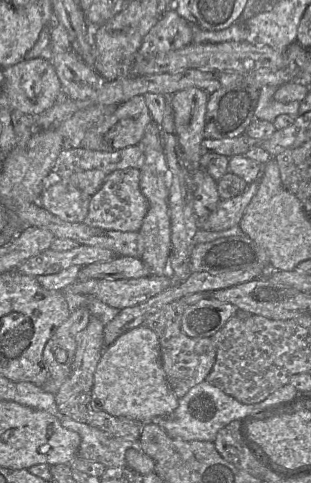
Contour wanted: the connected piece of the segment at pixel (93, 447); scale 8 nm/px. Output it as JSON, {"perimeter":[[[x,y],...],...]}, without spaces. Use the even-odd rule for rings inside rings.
{"perimeter":[[[59,415],[61,424],[81,436],[78,457],[102,463],[105,467],[127,467],[126,451],[134,449],[143,452],[140,439],[125,440],[108,435],[86,423],[77,422]]]}

